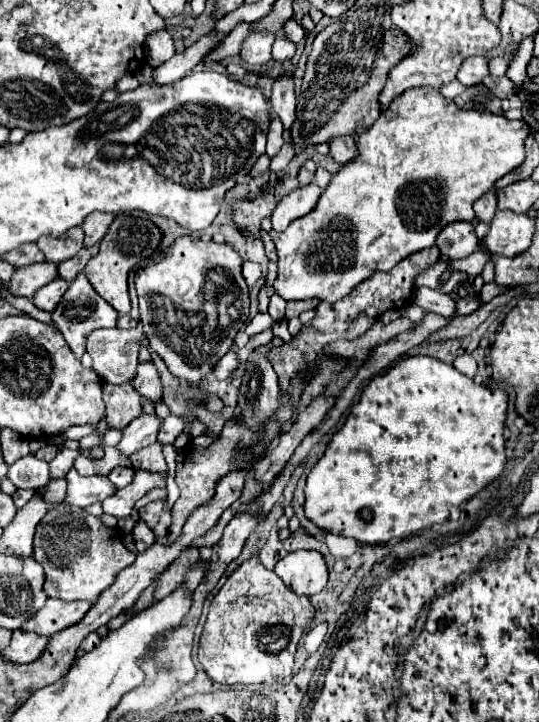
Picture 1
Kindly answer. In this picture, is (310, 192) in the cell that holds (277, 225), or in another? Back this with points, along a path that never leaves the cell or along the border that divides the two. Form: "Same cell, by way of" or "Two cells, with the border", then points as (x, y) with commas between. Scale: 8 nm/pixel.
Same cell, by way of (297, 207)

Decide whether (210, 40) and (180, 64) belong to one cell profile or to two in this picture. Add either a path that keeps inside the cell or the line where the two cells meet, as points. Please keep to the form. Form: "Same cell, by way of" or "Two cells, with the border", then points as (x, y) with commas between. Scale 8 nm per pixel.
Same cell, by way of (195, 53)

